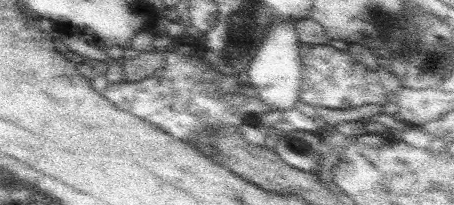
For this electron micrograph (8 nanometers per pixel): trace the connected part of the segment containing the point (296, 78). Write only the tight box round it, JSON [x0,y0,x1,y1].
[247,19,303,111]

